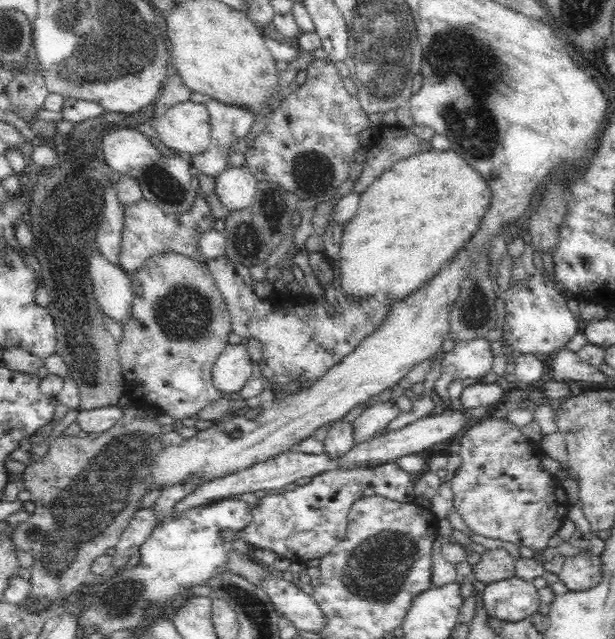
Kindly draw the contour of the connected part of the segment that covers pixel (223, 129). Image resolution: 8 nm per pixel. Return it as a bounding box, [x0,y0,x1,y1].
[192,98,254,177]

